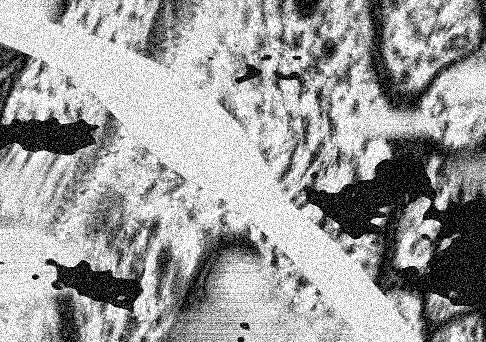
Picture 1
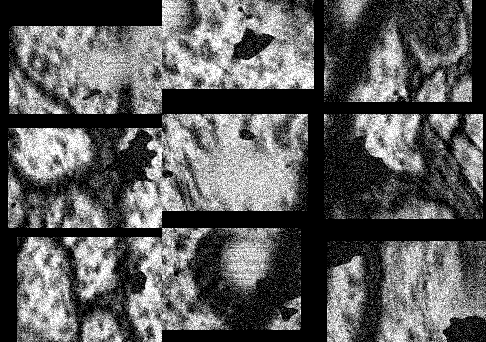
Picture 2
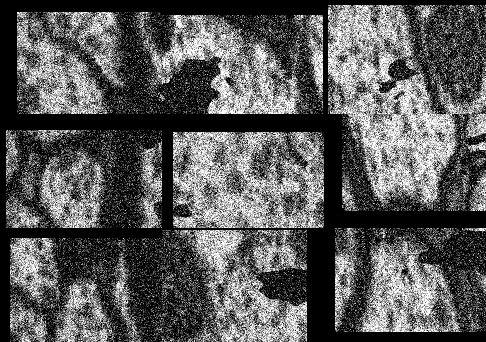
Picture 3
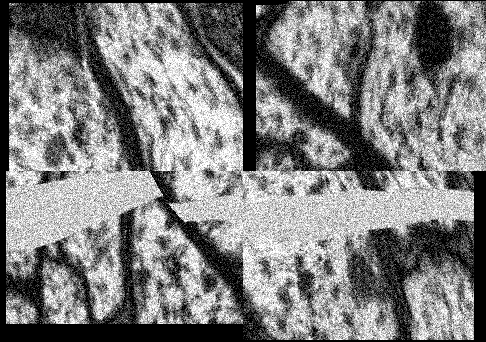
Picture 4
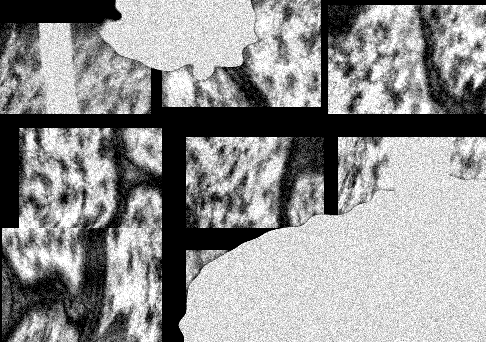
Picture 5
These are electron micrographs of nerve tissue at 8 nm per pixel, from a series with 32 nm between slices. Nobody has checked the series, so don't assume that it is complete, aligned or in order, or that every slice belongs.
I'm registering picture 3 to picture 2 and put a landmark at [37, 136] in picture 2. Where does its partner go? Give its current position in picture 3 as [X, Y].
[54, 96]

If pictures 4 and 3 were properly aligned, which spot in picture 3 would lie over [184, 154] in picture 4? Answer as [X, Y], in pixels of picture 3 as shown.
[394, 136]

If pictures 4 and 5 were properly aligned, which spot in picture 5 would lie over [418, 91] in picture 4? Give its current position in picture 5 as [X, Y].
[352, 54]

